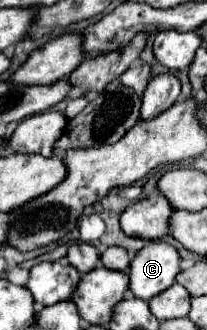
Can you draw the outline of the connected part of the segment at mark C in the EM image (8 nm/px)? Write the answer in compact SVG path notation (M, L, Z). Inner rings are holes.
M148 242L130 262L128 290L140 300L150 300L172 286L180 272L178 262L180 256L174 246L166 242Z

